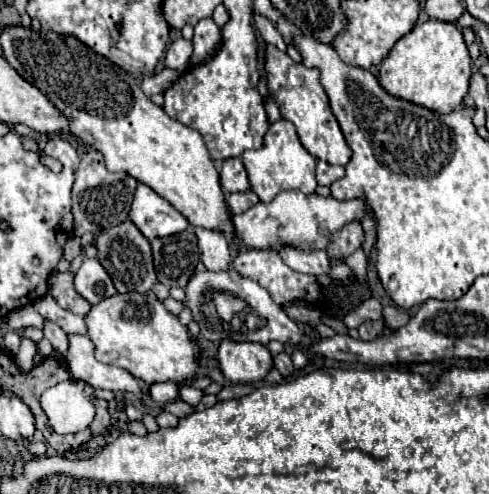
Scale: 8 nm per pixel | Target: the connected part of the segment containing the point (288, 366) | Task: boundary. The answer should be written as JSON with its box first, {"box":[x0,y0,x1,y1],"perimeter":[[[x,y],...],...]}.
{"box":[274,352,294,378],"perimeter":[[[280,352],[280,354],[274,356],[274,366],[278,368],[278,372],[280,372],[284,378],[288,378],[288,376],[294,372],[292,360],[290,360],[290,356],[288,356],[286,352]]]}

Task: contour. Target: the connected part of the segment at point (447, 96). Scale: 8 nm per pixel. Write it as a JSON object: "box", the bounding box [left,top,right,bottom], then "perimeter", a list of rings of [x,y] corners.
{"box":[378,20,472,114],"perimeter":[[[426,20],[416,24],[396,42],[378,72],[380,84],[392,96],[410,100],[442,114],[448,114],[462,104],[462,98],[468,94],[470,76],[472,60],[462,38],[462,30],[458,30],[454,22],[442,20]]]}

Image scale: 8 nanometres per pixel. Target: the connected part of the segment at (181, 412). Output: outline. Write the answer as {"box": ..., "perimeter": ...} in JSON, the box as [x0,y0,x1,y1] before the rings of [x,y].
{"box":[164,400,196,418],"perimeter":[[[184,400],[168,402],[168,404],[164,406],[164,410],[168,410],[168,412],[172,412],[172,414],[176,414],[178,418],[184,418],[184,416],[190,416],[192,412],[196,412],[196,408],[194,408],[194,406],[190,406],[190,404],[186,404]]]}

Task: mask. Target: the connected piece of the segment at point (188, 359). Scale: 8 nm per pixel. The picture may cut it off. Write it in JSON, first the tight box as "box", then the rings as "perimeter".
{"box":[86,292,200,384],"perimeter":[[[128,292],[124,294],[116,294],[112,298],[102,300],[100,304],[92,306],[90,314],[86,316],[86,324],[88,324],[88,336],[96,346],[96,358],[104,364],[112,364],[112,366],[120,366],[126,368],[132,376],[144,380],[146,384],[154,384],[154,382],[186,382],[192,380],[196,376],[196,372],[200,370],[198,358],[200,358],[200,346],[198,342],[192,338],[188,326],[184,326],[178,316],[174,316],[172,312],[168,312],[164,308],[164,304],[152,294],[138,294],[138,292]]]}

